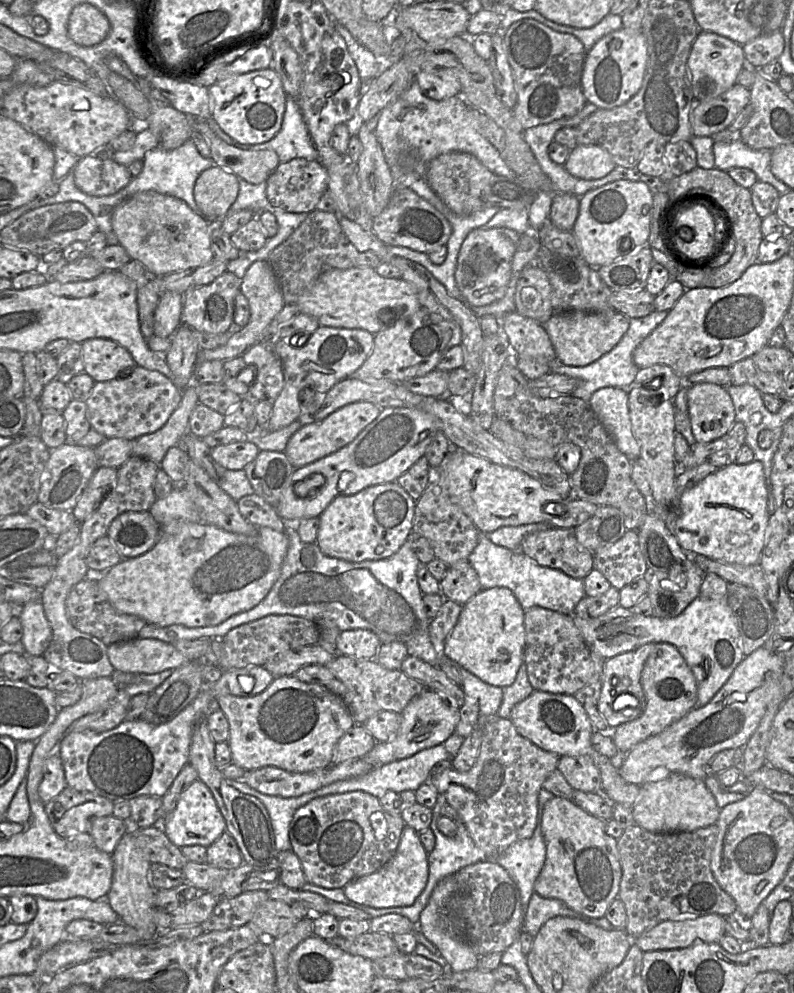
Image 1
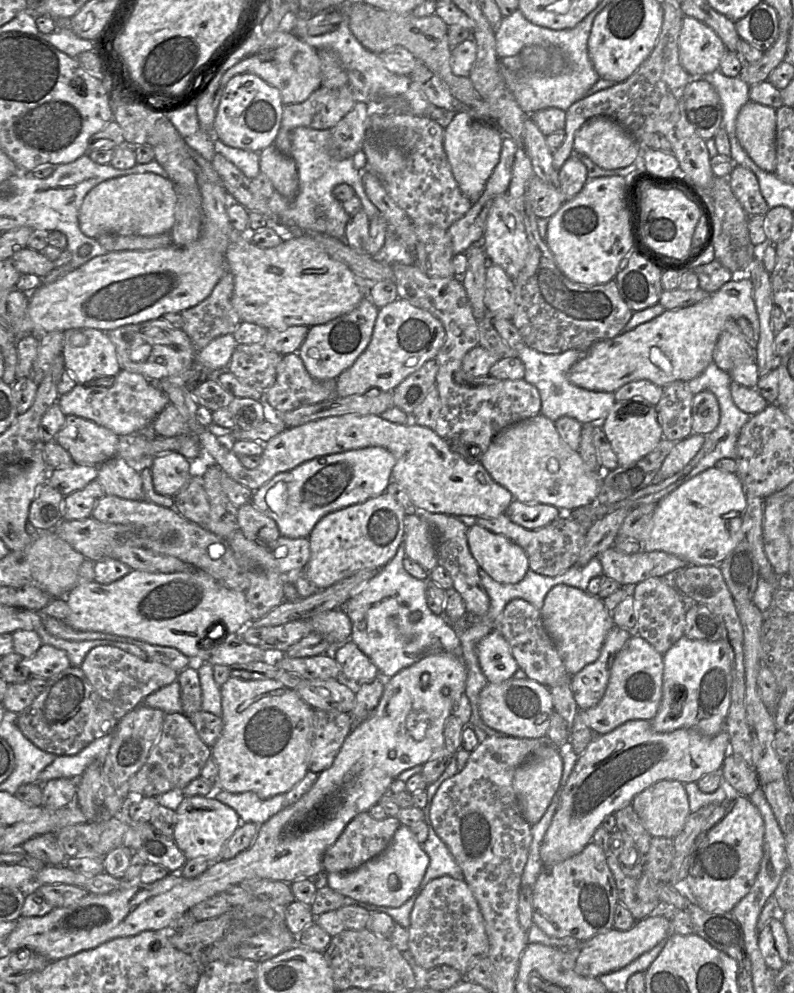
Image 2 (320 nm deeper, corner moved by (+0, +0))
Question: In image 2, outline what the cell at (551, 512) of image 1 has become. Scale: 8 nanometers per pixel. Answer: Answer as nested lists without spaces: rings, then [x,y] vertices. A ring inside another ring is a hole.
[[[513,500],[505,511],[511,521],[527,529],[542,528],[560,517],[559,508],[541,503]]]

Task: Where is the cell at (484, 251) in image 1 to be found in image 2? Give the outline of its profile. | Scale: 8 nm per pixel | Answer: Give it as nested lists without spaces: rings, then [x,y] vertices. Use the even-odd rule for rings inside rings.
[[[397,298],[395,301],[378,308],[369,345],[355,362],[337,378],[337,397],[363,395],[367,393],[393,391],[404,379],[420,369],[428,360],[434,359],[444,344],[445,328],[440,320],[427,310],[418,308],[408,301]]]

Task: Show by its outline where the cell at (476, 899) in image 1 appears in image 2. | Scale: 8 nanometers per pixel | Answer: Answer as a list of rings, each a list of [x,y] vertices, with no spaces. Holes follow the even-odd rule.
[[[441,876],[431,880],[416,899],[410,914],[409,949],[416,963],[431,970],[448,965],[464,977],[472,960],[487,956],[489,941],[479,905],[464,880]]]

